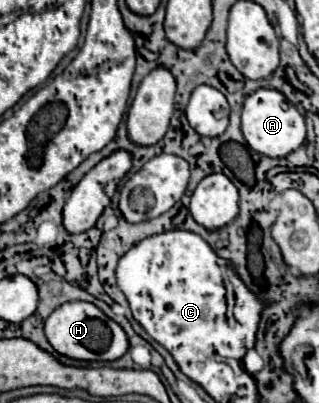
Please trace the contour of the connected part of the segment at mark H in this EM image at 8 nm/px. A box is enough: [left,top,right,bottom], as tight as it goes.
[44,301,130,361]

